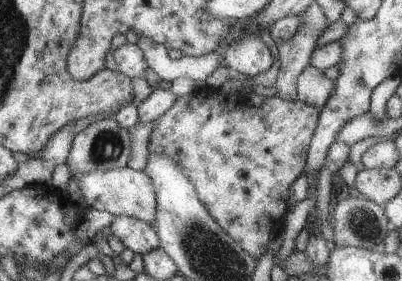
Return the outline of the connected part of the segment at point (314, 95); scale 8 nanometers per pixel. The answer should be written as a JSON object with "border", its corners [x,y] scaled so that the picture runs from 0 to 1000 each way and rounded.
{"border":[[[774,228],[739,270],[736,338],[759,374],[796,388],[823,324],[828,324],[828,285],[813,281],[801,253],[789,253]]]}

